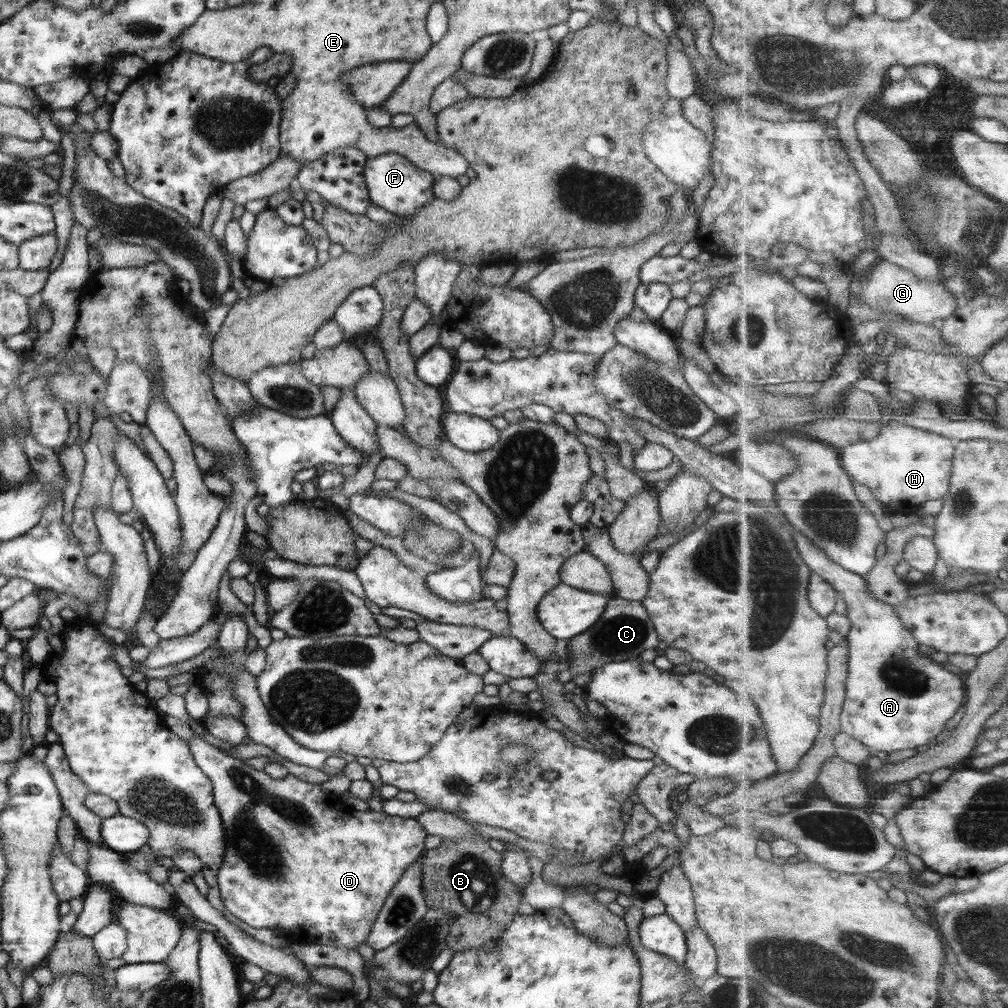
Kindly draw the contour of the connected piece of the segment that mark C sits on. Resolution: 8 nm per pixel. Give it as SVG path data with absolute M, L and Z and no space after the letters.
M615 596L610 597L604 614L594 626L573 637L568 641L568 669L573 676L592 673L604 664L639 658L644 650L657 649L659 642L658 633L641 602Z

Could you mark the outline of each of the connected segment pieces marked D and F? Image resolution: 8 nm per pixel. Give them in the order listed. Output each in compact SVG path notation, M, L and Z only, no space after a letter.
M194 734L188 742L191 755L196 764L204 771L204 774L211 780L213 786L214 806L218 808L222 824L224 825L224 862L220 869L216 870L216 882L220 890L221 900L230 914L242 920L244 924L252 928L270 928L270 930L287 930L290 934L290 943L316 943L336 948L357 949L367 939L368 933L372 930L380 909L384 906L387 896L394 888L394 885L402 878L404 872L420 859L425 848L424 839L428 836L422 825L415 818L402 818L390 816L384 811L374 810L358 811L351 809L349 812L342 810L345 806L340 796L334 793L322 791L321 784L301 780L294 775L288 775L280 780L272 778L267 772L257 770L244 763L244 760L234 758L224 753L220 748L210 745L198 734Z
M395 153L368 158L364 166L364 181L372 204L396 216L412 216L419 211L419 208L435 198L432 192L435 176L420 170L405 156Z

